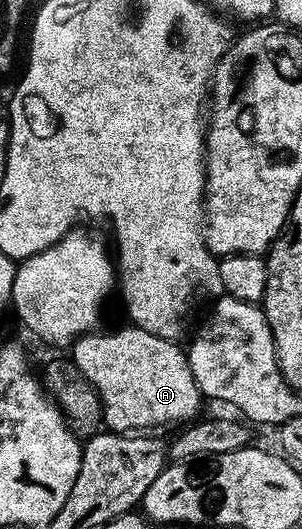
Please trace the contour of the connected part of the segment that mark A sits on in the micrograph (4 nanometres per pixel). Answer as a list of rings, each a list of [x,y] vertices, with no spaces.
[[[141,327],[111,333],[83,333],[73,342],[72,360],[102,400],[102,420],[111,433],[154,431],[157,425],[190,423],[199,416],[204,398],[194,382],[185,352]]]

